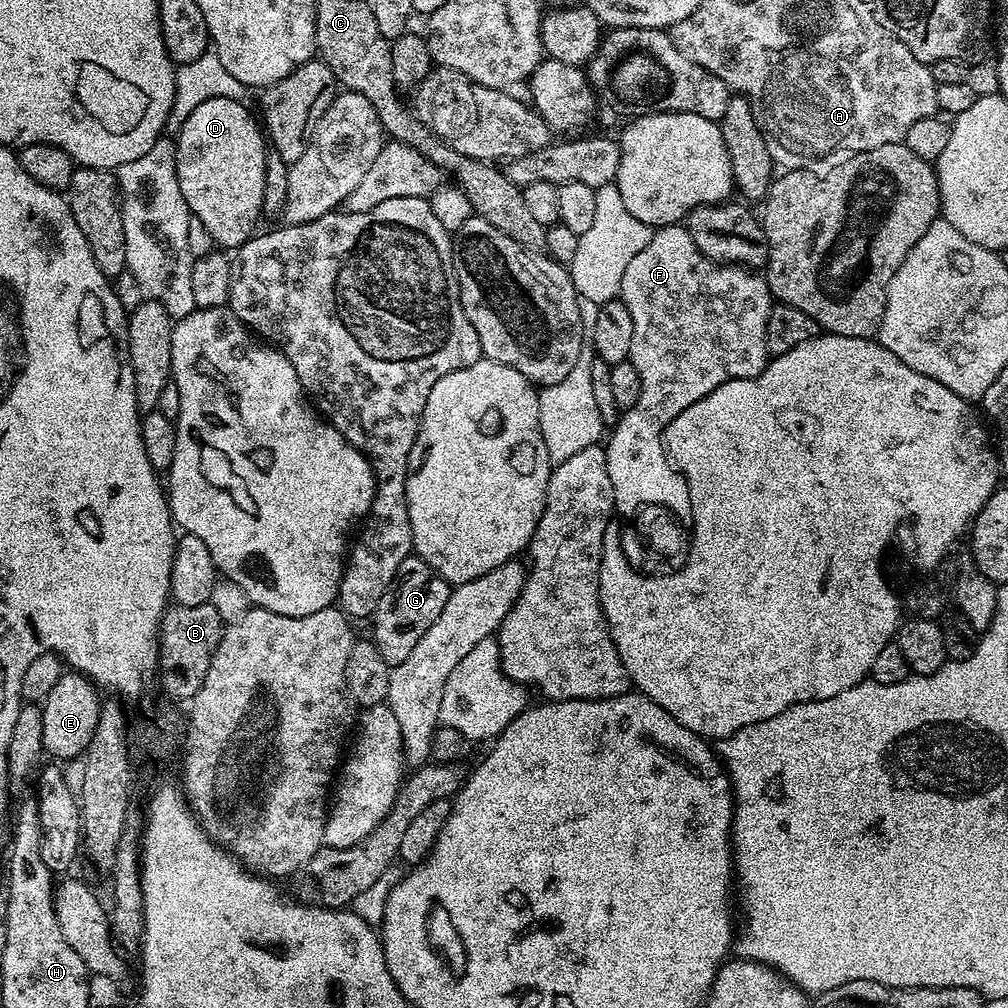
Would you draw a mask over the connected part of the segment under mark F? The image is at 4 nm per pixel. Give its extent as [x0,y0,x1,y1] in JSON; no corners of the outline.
[604,224,774,514]

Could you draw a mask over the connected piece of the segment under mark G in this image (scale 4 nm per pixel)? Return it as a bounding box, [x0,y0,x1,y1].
[370,556,449,666]

